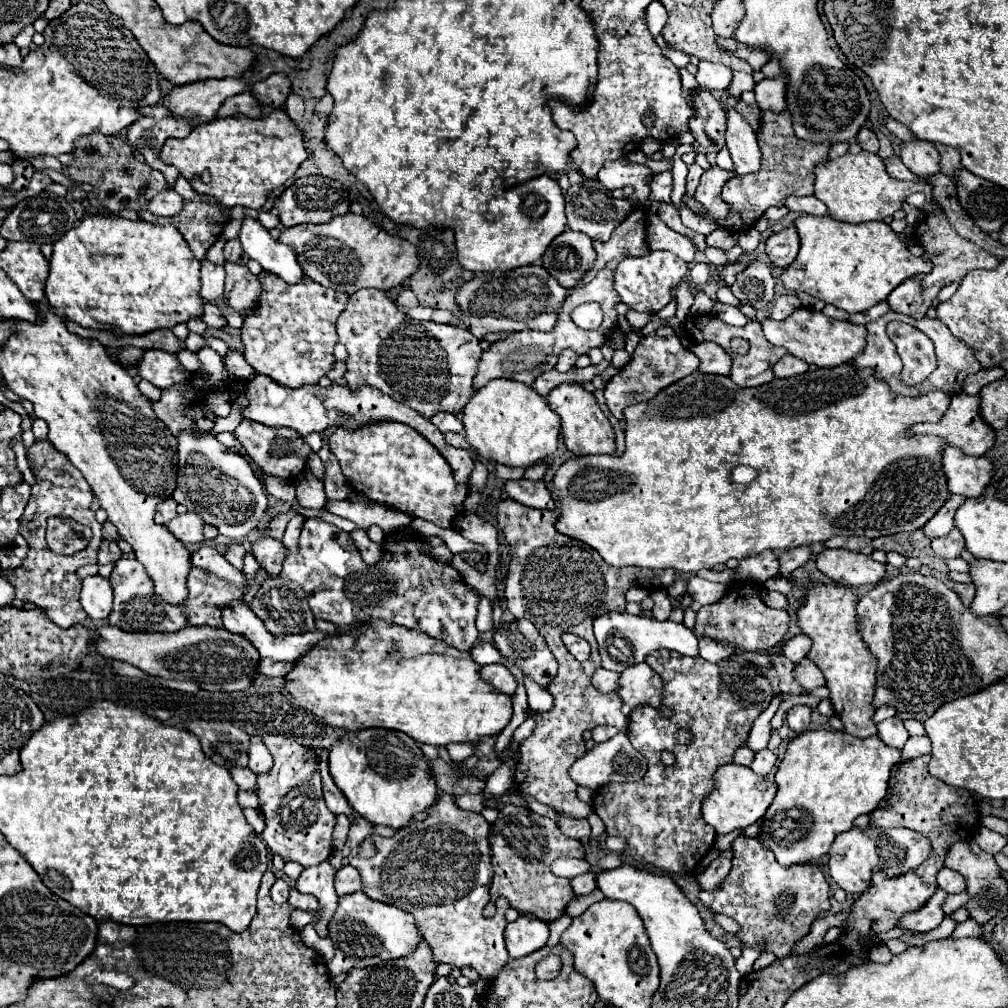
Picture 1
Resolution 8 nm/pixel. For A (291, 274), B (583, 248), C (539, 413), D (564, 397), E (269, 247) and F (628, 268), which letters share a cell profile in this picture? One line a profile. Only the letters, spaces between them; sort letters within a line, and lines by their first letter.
A E
B
C
D
F

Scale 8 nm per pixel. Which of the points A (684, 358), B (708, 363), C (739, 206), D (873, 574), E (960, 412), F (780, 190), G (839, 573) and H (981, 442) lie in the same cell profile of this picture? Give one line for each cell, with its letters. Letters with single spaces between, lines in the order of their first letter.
A
B
C F
D G
E H

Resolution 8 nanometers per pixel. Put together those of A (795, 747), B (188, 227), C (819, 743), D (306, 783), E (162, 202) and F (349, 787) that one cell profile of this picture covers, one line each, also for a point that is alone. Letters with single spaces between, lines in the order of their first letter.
A C
B
D
E
F

